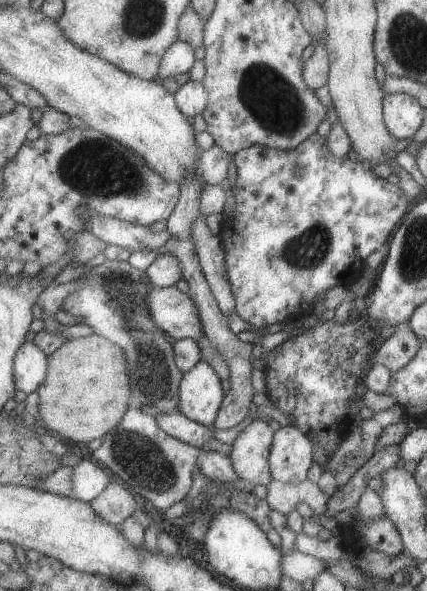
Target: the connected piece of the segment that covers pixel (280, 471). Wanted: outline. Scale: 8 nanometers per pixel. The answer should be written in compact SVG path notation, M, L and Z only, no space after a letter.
M280 427L272 435L270 476L279 483L301 483L307 479L307 470L314 461L312 455L313 443L298 427Z

